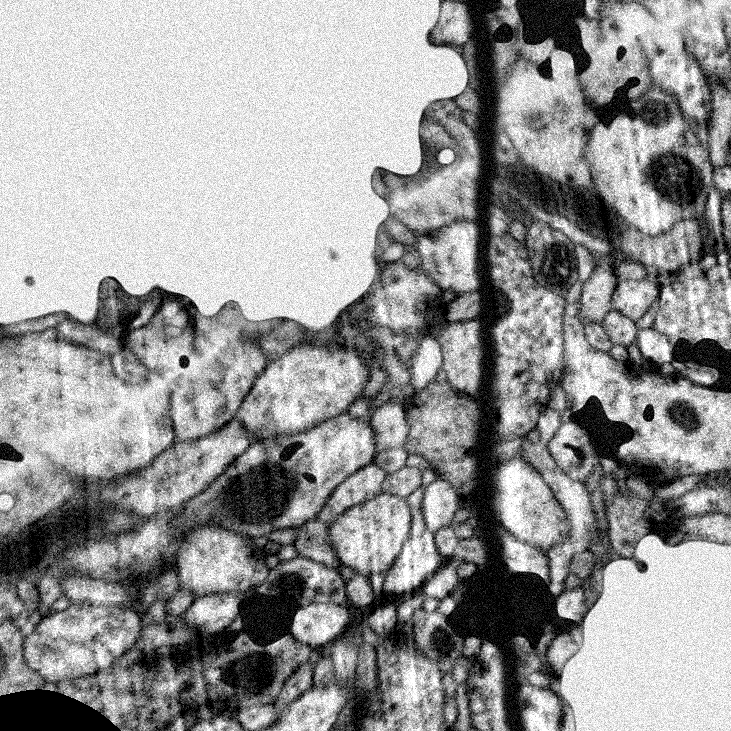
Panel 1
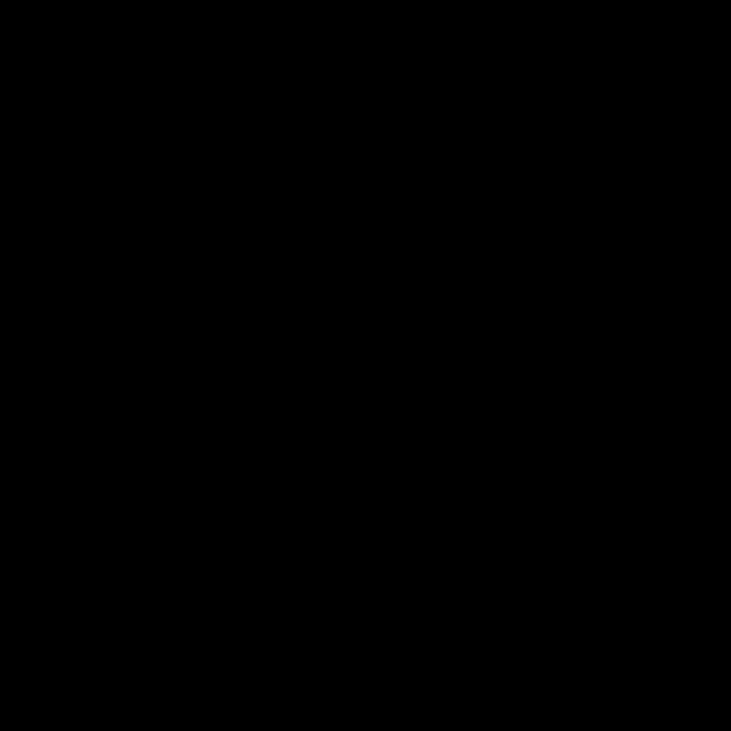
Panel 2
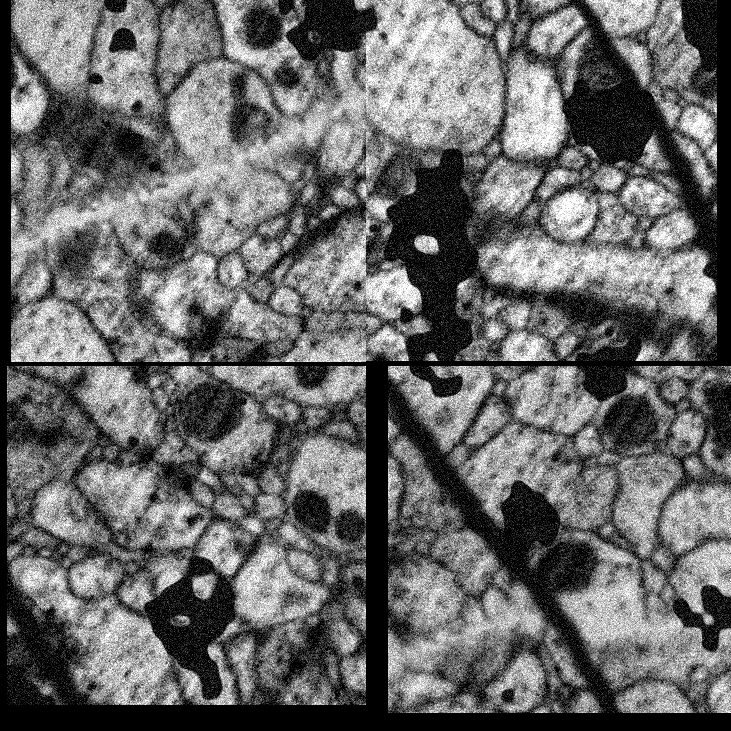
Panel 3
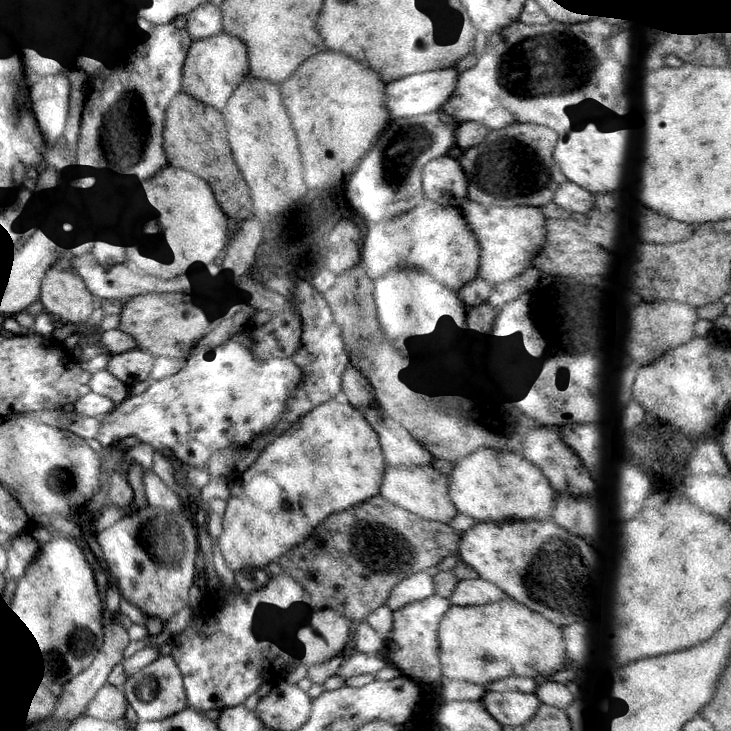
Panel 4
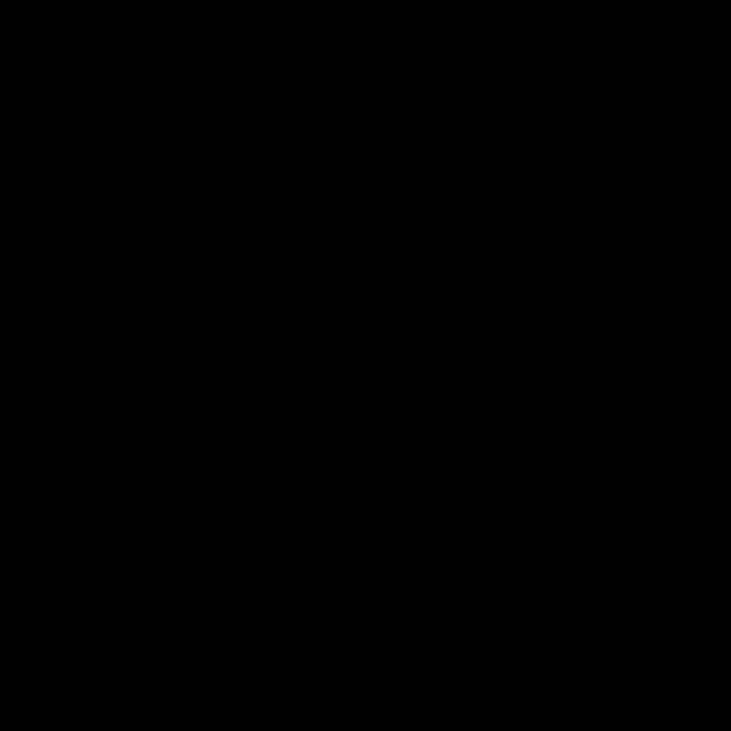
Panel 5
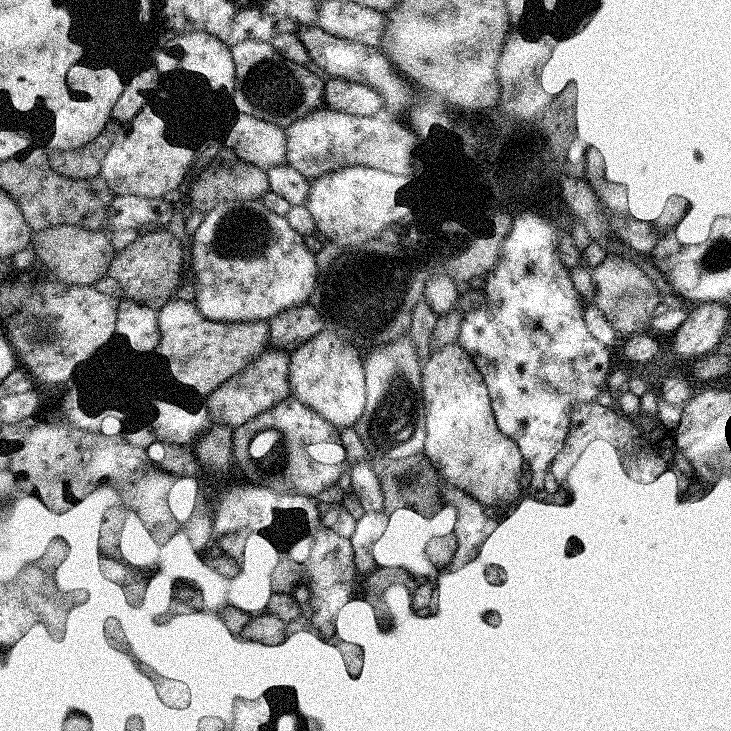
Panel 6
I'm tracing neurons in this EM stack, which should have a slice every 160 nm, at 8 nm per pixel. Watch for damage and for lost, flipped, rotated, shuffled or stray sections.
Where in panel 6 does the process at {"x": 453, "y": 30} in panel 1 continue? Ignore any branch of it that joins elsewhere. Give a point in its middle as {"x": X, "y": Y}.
{"x": 348, "y": 20}

